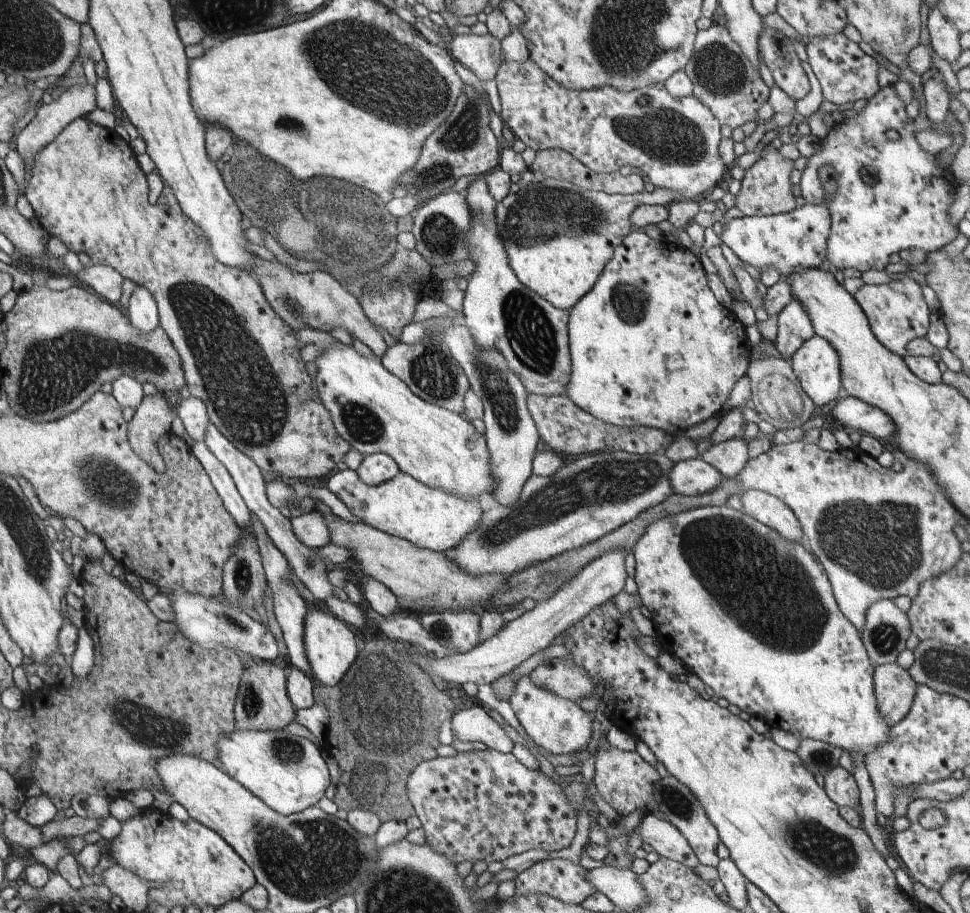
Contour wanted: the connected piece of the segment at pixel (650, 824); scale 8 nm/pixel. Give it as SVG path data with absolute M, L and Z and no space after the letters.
M652 812L645 813L638 824L638 832L642 842L651 846L660 857L674 860L690 869L701 864L682 832L666 819L656 818Z

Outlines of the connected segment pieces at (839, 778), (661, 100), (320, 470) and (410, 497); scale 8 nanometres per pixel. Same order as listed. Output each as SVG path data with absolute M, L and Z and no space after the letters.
M840 765L826 772L823 788L830 801L839 808L858 809L860 806L860 792L856 778Z
M505 60L495 78L502 102L502 121L506 122L517 139L534 151L561 149L568 152L594 172L612 174L628 166L640 168L656 188L674 190L678 196L692 201L711 187L715 188L726 173L726 164L719 154L722 141L721 125L708 106L695 97L674 97L666 88L649 85L622 92L612 86L591 90L568 90L554 82L534 60L524 62Z
M83 117L75 119L56 140L50 142L50 145L44 146L34 156L34 160L32 160L32 164L28 168L30 168L30 177L28 185L25 187L24 195L32 209L34 209L35 218L45 231L50 236L56 237L64 243L70 252L74 252L77 255L86 253L92 260L93 265L104 264L112 266L123 279L128 278L136 285L146 287L146 290L154 296L159 311L161 328L169 335L173 346L177 348L178 355L181 356L186 386L188 386L190 394L202 400L202 403L208 408L209 420L231 444L234 444L240 452L244 452L246 456L252 458L258 468L260 468L260 471L267 477L278 473L282 474L284 478L293 481L298 478L322 478L322 476L326 476L328 472L332 472L336 468L336 464L350 450L350 443L346 442L341 434L338 434L333 418L330 416L330 411L326 410L326 406L318 398L314 379L306 370L306 362L300 356L300 348L303 348L305 344L294 336L293 329L288 327L282 321L282 318L278 316L277 312L273 310L273 307L266 300L261 284L253 275L248 274L246 270L230 268L230 266L224 266L221 262L218 262L213 250L210 250L210 243L206 240L204 232L180 209L180 204L177 202L172 188L166 188L172 192L172 214L160 214L160 208L150 206L146 176L140 170L130 146L114 130L102 128L102 126L98 126L98 124L94 124Z
M348 469L330 475L330 480L326 482L325 488L338 497L354 516L364 520L366 525L394 537L408 540L414 546L434 551L448 551L456 548L474 528L478 528L478 524L482 522L482 514L484 514L478 500L464 500L464 498L460 498L456 494L450 494L446 490L431 488L426 486L425 483L419 482L416 478L412 478L410 474L405 473L396 474L390 481L378 486L366 486L365 482L358 478L356 471Z

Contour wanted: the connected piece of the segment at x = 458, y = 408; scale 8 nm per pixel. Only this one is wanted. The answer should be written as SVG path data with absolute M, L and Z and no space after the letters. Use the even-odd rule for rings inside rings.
M424 334L421 343L417 344L406 345L399 342L394 347L388 348L380 360L418 398L463 416L466 394L471 389L469 379L466 377L465 371L462 370L462 366L452 359L448 345L444 342L435 343L431 337L432 334Z

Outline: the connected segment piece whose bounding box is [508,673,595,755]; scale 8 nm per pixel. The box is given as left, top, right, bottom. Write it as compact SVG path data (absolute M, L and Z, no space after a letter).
M530 673L516 680L514 694L508 698L508 702L526 734L548 753L575 754L584 751L592 739L592 725L595 721L593 714L584 711L576 701L562 698L546 688L536 686L530 680Z

